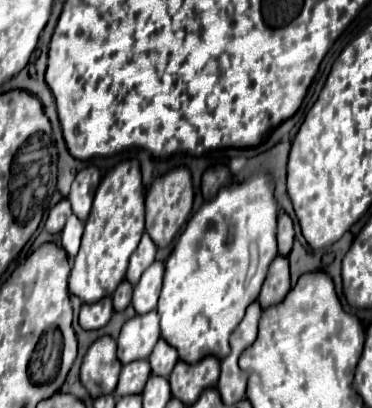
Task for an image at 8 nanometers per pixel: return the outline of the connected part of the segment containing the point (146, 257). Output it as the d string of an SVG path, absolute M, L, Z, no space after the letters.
M144 233L138 249L130 257L130 267L128 267L128 273L126 273L126 281L130 281L132 285L136 285L140 281L142 273L154 263L154 257L156 257L156 245L148 237L148 233Z

